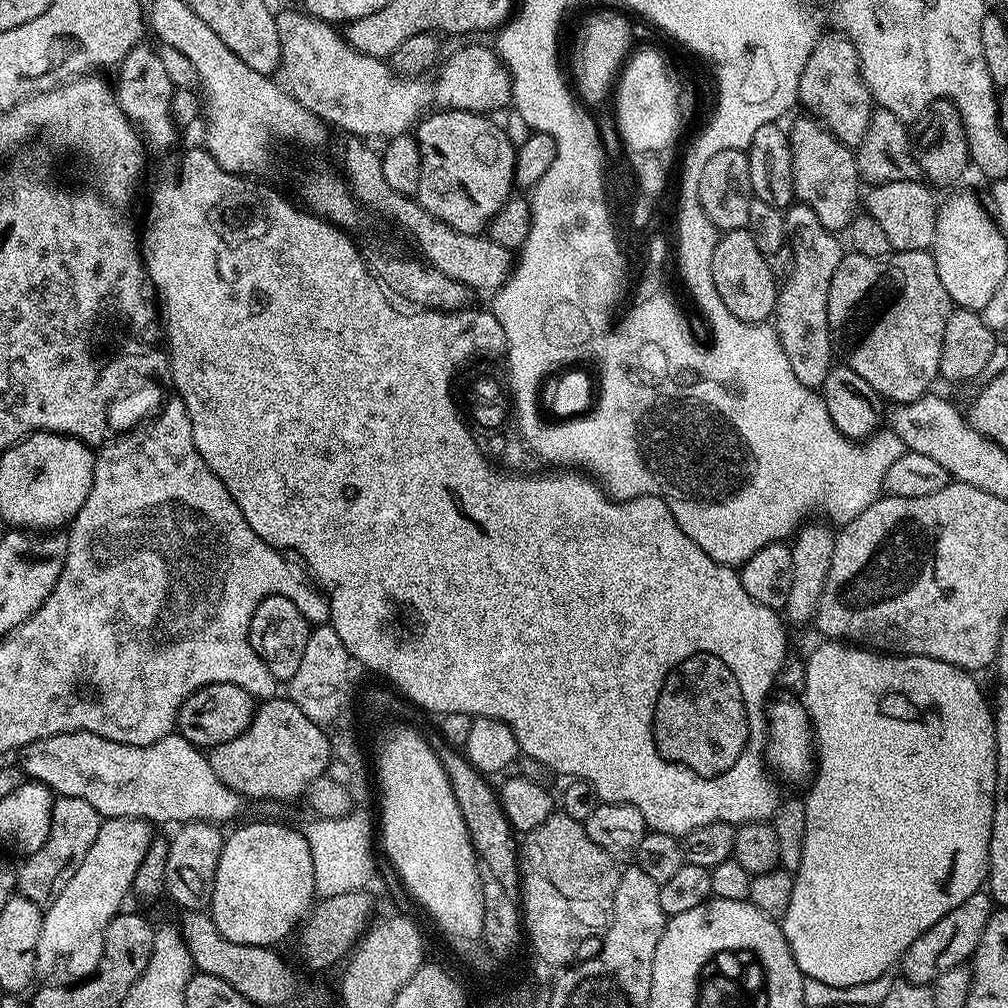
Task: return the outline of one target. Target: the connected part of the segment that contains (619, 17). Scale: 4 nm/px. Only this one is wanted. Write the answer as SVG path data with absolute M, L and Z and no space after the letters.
M614 8L596 12L585 22L578 36L578 44L574 50L574 60L572 62L572 72L570 68L570 74L571 77L572 74L574 76L574 78L572 77L572 84L579 99L587 105L593 106L592 104L602 101L607 94L607 98L609 97L617 76L631 51L630 26L623 16L625 15L621 11Z

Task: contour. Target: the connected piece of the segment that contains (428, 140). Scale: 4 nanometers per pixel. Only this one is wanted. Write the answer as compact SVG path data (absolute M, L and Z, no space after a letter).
M436 110L415 125L414 135L420 147L420 181L416 196L435 220L446 222L459 232L480 234L513 195L516 178L517 145L487 115L478 112Z

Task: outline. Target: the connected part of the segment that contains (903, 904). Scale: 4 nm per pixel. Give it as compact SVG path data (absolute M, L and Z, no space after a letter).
M824 642L821 648L813 650L806 656L804 665L804 686L802 689L802 703L809 714L814 733L814 744L818 749L818 767L814 772L814 779L811 781L808 796L804 800L806 810L806 838L802 846L802 862L800 869L794 874L794 894L790 894L790 907L786 909L782 921L784 937L794 954L794 962L798 962L800 972L804 977L818 982L826 982L826 986L838 986L839 988L849 988L850 986L862 986L862 982L874 982L874 978L887 976L893 970L892 967L901 963L904 952L912 945L914 938L922 938L934 922L942 922L954 906L962 906L970 894L981 891L985 887L988 879L988 847L990 846L990 826L994 818L994 782L996 781L996 717L993 705L984 697L984 692L980 689L977 677L973 673L964 671L963 668L954 666L945 660L935 660L925 656L909 656L907 654L881 654L876 650L869 650L863 646L857 646L851 642Z

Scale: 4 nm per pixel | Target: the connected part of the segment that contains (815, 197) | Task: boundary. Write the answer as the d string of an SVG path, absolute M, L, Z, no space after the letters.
M807 119L794 121L788 132L788 141L792 147L795 199L810 206L826 230L840 234L858 214L859 208L856 207L862 204L862 181L856 165L856 154L819 120Z

